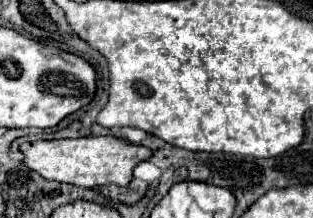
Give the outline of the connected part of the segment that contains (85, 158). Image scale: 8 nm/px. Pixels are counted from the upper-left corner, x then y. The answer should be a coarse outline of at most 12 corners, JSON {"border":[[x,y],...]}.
{"border":[[115,136],[23,142],[45,180],[125,186],[153,152]]}

